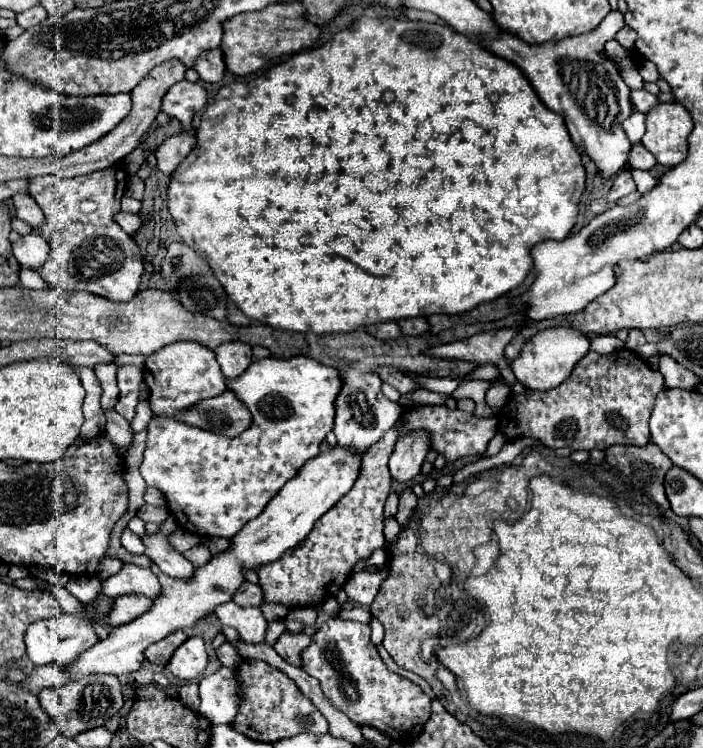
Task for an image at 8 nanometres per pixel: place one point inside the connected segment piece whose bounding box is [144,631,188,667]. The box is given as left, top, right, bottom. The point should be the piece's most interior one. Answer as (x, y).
(159, 653)

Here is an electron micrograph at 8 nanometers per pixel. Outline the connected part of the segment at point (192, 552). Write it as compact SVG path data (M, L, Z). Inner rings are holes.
M198 543L198 545L194 545L192 549L184 551L184 557L194 565L194 569L200 569L200 565L206 565L208 559L212 559L212 553L210 553L208 545Z

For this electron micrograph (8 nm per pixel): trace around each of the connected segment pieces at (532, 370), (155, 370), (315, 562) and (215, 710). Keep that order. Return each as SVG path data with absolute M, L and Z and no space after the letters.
M568 327L542 329L524 343L524 349L512 361L512 371L524 387L548 391L560 385L572 373L578 361L584 359L588 351L590 351L590 339L584 333L576 333L576 329L568 329Z
M196 341L166 345L152 353L144 365L144 383L150 387L150 407L160 417L172 417L178 409L186 409L202 399L216 397L226 391L224 375L220 373L214 351L204 349L204 345L196 345Z
M400 421L364 455L362 471L356 485L344 495L328 513L324 513L310 535L300 545L282 553L280 559L256 567L258 583L264 591L264 601L302 607L308 603L322 603L332 597L350 577L354 563L366 559L378 547L384 547L384 503L390 493L392 477L388 473L388 459L400 435Z
M220 667L214 675L200 679L200 707L198 713L212 723L232 723L238 711L238 679L236 671Z

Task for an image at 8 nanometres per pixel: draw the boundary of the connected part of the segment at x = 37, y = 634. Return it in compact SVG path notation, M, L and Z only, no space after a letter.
M90 601L90 603L80 603L80 611L76 613L62 613L60 617L34 621L32 625L28 625L24 637L28 647L26 655L34 665L52 665L52 663L72 665L72 661L76 661L76 657L80 657L84 649L90 649L92 645L96 645L96 641L100 641L100 637L94 631L96 619L98 619L98 605L96 601Z

